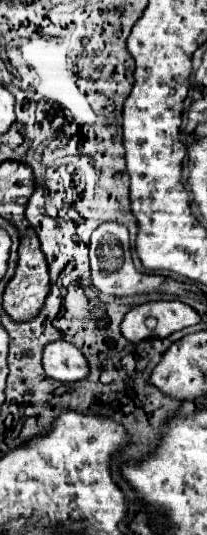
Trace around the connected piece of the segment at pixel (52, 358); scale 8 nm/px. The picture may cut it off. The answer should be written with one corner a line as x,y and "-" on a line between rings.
65,340
45,346
43,368
53,380
61,382
77,382
89,374
89,364
83,352

